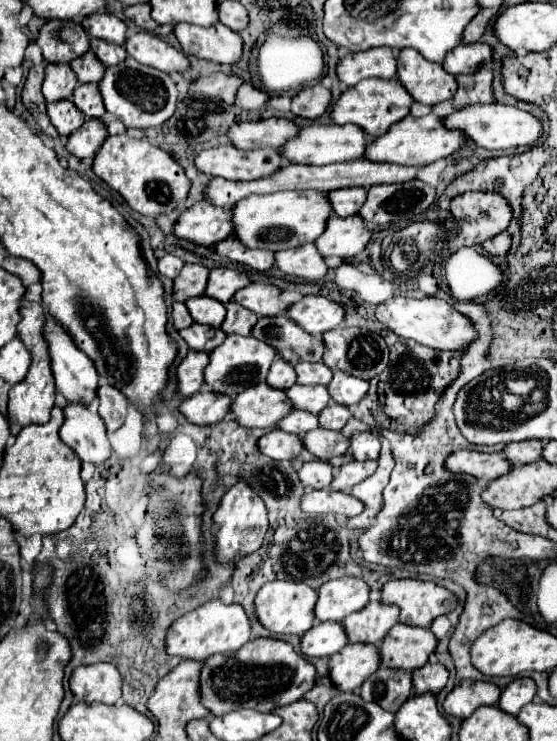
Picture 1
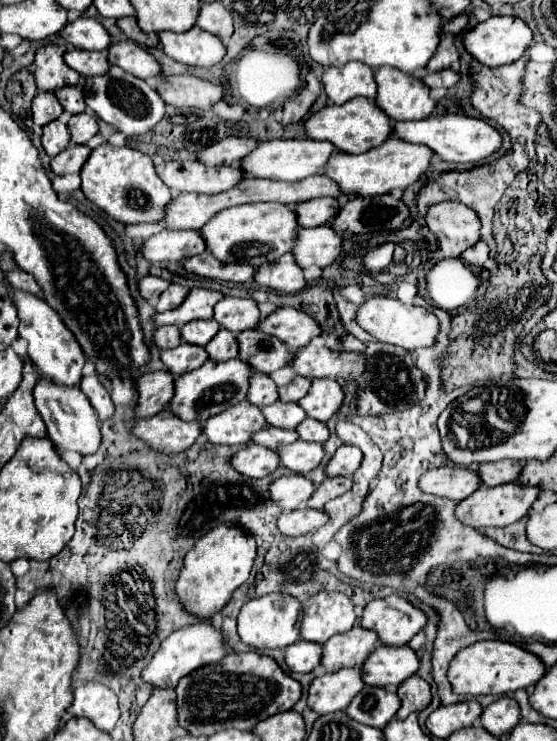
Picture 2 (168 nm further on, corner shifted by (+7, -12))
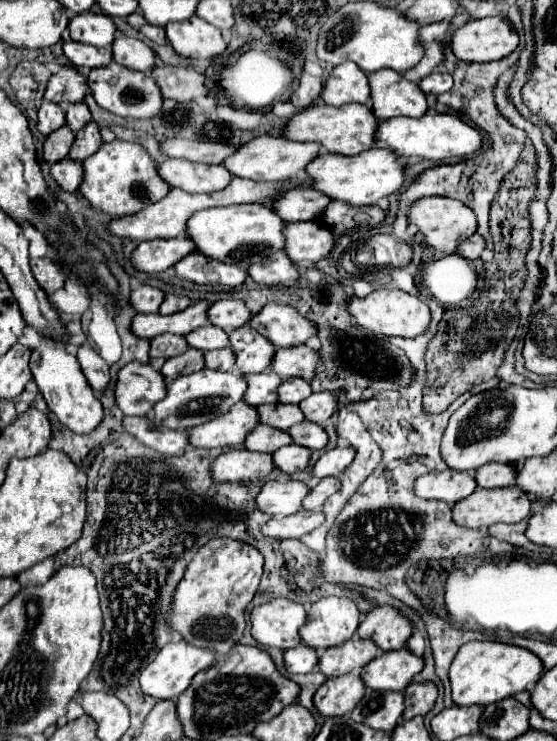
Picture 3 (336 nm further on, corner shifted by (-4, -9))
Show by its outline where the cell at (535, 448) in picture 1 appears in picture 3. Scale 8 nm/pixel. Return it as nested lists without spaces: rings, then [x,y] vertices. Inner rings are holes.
[[[487,463],[477,469],[477,485],[485,489],[495,489],[495,487],[511,487],[515,485],[517,469],[513,463]]]

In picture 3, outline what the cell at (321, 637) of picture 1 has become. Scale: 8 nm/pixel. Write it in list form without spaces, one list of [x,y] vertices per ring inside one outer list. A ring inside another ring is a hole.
[[[301,643],[299,647],[287,649],[285,655],[285,667],[289,673],[311,673],[317,667],[317,651],[309,649],[305,643]]]

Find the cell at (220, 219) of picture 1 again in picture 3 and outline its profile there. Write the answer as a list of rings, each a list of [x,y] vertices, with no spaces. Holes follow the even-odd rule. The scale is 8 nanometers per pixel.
[[[173,237],[173,239],[151,239],[139,243],[139,247],[133,251],[131,261],[135,269],[145,273],[159,273],[167,267],[175,265],[181,257],[197,251],[195,243],[187,237]]]

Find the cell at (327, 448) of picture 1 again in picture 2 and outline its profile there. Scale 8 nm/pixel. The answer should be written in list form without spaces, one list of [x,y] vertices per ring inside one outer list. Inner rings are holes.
[[[302,440],[286,444],[284,448],[278,448],[276,452],[278,452],[280,464],[296,474],[306,474],[314,470],[324,456],[324,450],[320,444],[302,442]]]

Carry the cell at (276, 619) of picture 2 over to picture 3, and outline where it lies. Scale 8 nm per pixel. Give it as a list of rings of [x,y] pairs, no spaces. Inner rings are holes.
[[[277,597],[251,611],[251,635],[263,647],[291,649],[301,643],[299,629],[305,625],[305,607],[287,597]]]

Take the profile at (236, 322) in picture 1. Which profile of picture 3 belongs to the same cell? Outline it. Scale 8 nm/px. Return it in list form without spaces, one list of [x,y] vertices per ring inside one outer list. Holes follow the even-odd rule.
[[[231,347],[225,349],[215,349],[215,351],[207,351],[205,353],[207,365],[209,369],[223,369],[223,371],[231,371],[235,365],[235,351]]]

